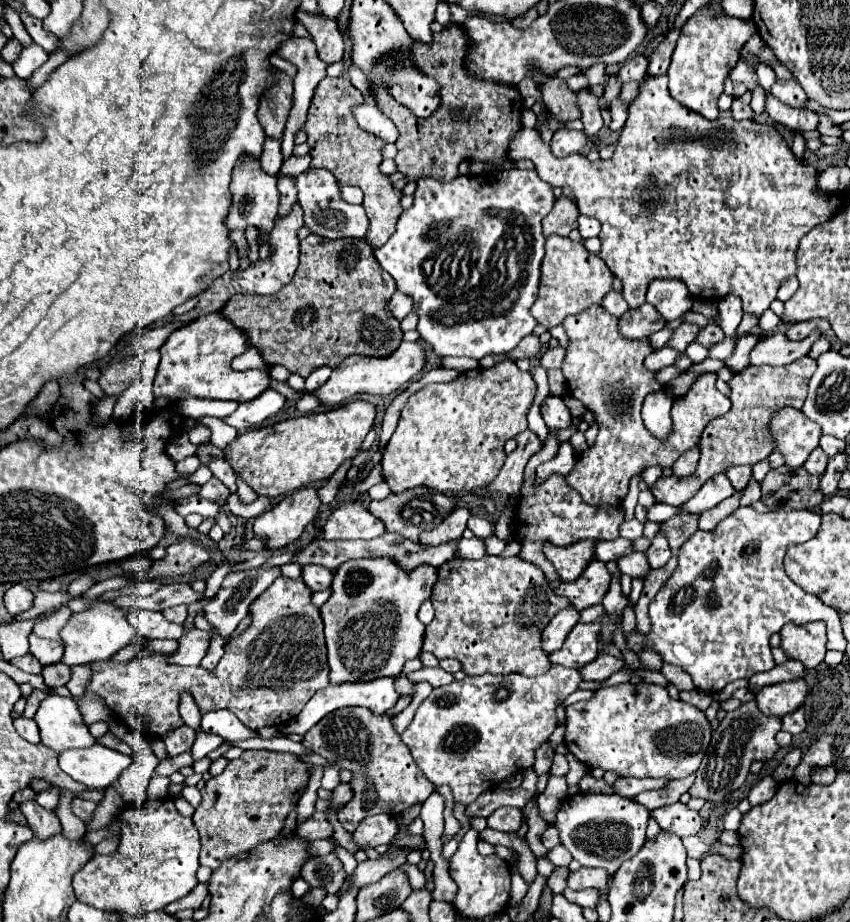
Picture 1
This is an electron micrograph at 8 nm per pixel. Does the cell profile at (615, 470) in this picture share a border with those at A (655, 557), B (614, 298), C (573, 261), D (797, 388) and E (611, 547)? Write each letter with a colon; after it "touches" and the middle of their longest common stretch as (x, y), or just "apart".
A: apart
B: touches (608, 312)
C: touches (580, 312)
D: touches (714, 418)
E: apart

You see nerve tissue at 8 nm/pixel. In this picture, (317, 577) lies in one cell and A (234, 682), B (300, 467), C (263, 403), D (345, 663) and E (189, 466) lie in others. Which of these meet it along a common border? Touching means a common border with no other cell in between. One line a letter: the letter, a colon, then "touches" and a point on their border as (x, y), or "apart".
A: touches (305, 585)
B: apart
C: apart
D: touches (331, 579)
E: apart

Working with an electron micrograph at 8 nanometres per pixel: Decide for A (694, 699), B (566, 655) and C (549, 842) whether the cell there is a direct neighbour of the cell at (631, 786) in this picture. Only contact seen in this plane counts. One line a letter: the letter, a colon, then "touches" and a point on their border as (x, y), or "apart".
A: apart
B: apart
C: apart

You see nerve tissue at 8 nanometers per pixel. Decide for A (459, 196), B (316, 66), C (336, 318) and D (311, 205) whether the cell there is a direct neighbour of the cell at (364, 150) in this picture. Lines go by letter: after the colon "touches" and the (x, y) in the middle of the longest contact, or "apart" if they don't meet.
A: touches (391, 235)
B: touches (311, 99)
C: touches (368, 243)
D: touches (328, 171)

